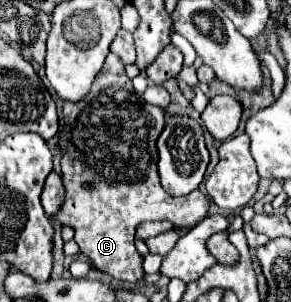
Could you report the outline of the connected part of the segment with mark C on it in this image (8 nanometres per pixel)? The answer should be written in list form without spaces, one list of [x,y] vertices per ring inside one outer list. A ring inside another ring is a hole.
[[[116,54],[106,56],[104,68],[96,76],[88,96],[76,104],[64,102],[62,114],[64,124],[60,132],[60,164],[66,198],[52,220],[74,228],[74,240],[80,246],[82,256],[88,258],[94,268],[120,282],[140,282],[146,274],[142,268],[142,256],[134,246],[138,224],[150,220],[168,220],[174,224],[174,228],[186,230],[206,218],[210,202],[200,190],[194,190],[184,198],[172,198],[164,192],[156,168],[156,140],[164,130],[164,110],[144,102],[142,94],[132,88],[132,80],[126,76],[124,64]]]

